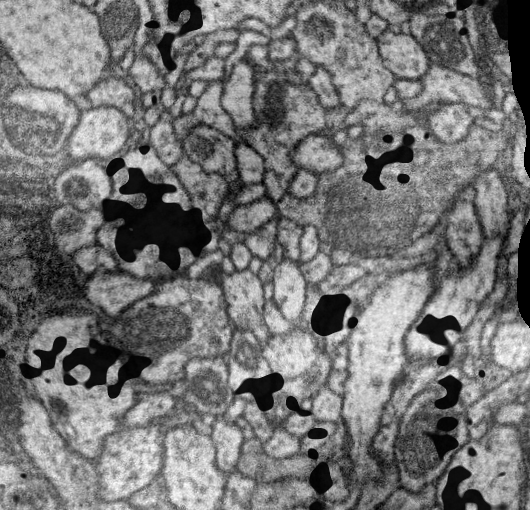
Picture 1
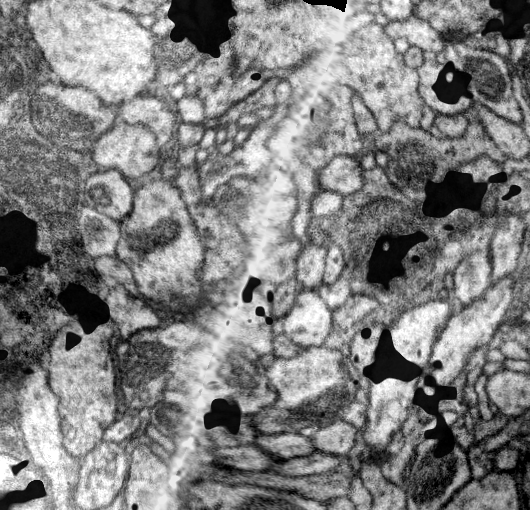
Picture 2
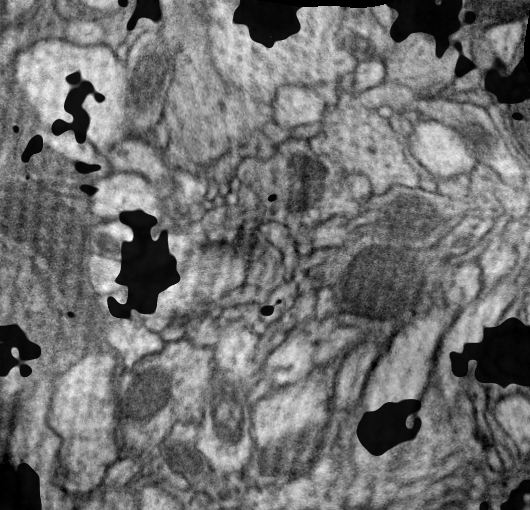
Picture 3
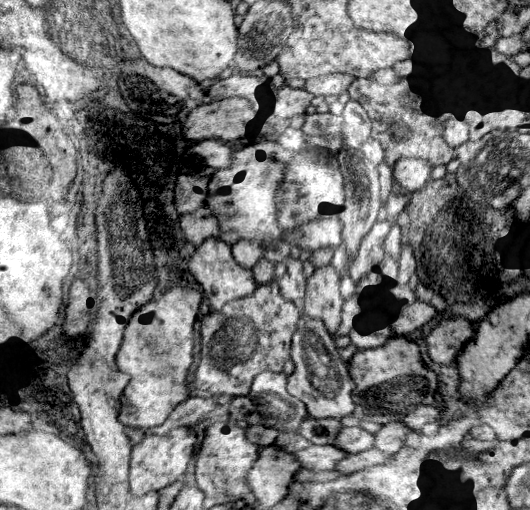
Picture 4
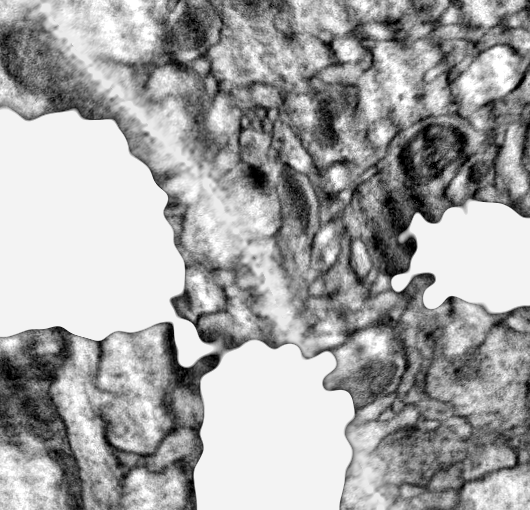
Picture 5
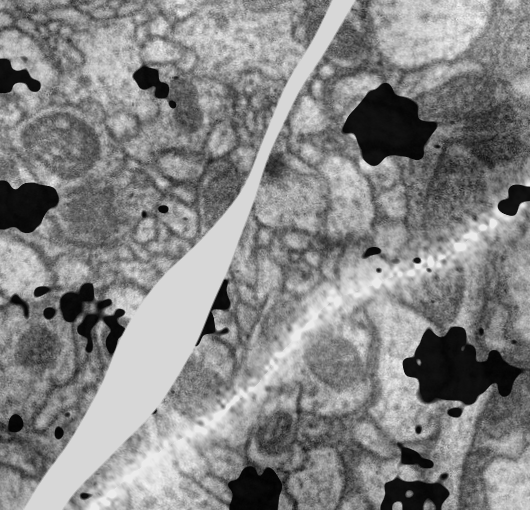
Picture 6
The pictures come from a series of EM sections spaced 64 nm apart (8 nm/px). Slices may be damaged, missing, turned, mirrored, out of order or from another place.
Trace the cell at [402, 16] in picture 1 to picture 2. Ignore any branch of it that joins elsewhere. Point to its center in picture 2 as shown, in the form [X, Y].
[419, 34]

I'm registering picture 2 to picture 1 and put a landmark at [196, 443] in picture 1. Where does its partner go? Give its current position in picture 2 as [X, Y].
[155, 463]

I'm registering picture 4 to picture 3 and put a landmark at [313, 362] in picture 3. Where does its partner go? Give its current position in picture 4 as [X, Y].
[400, 331]

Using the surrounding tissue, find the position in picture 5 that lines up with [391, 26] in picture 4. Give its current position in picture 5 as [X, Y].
[310, 33]

